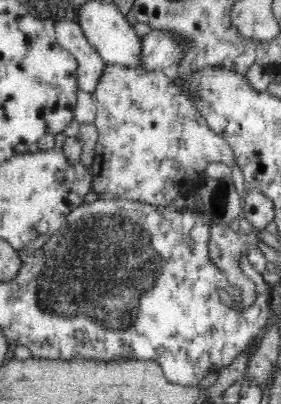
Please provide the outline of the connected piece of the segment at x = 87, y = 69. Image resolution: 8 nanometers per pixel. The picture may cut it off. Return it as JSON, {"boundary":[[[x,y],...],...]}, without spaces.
{"boundary":[[[74,18],[58,21],[54,26],[58,44],[70,51],[78,61],[79,89],[94,93],[107,62],[84,35],[80,23]]]}

